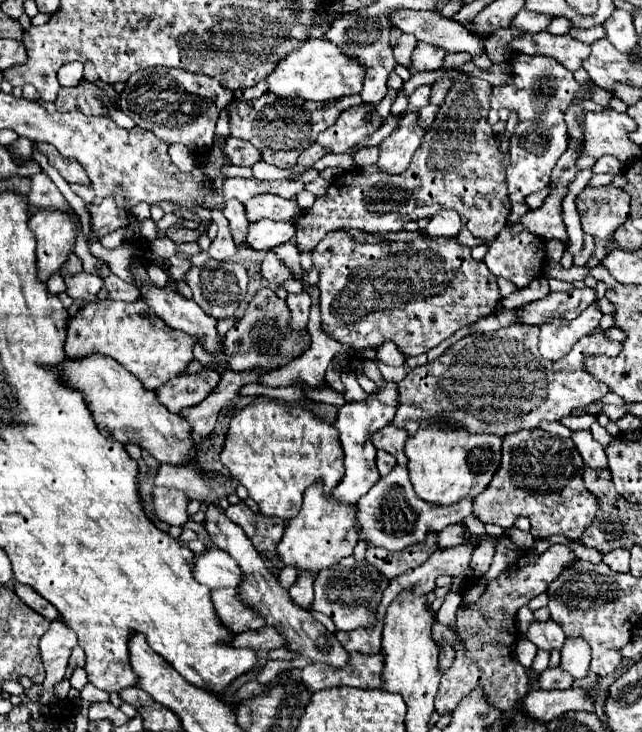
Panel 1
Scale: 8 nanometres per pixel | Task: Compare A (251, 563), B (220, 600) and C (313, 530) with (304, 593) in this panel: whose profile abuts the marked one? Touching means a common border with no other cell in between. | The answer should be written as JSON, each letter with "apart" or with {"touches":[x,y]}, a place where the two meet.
{"A":{"touches":[296,603]},"B":"apart","C":{"touches":[307,571]}}

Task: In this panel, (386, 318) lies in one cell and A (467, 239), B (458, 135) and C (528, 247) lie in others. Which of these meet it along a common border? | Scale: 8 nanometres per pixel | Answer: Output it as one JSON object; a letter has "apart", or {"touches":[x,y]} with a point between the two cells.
{"A":{"touches":[461,244]},"B":{"touches":[325,236]},"C":{"touches":[490,269]}}

